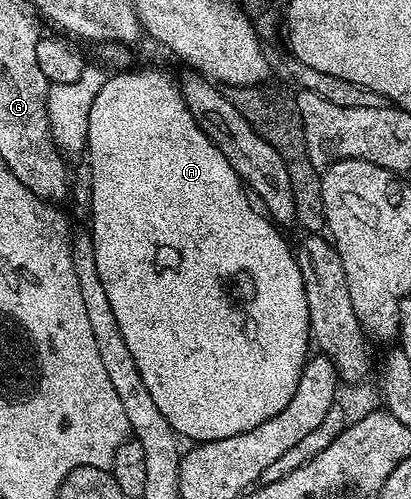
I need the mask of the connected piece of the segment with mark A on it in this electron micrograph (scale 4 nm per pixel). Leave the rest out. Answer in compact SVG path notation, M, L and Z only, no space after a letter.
M143 68L140 72L135 71L119 70L108 75L105 86L101 86L101 90L97 90L97 98L93 98L93 110L89 110L89 134L87 135L85 157L87 156L87 164L91 167L91 228L89 227L89 235L93 242L93 254L97 254L97 274L101 274L101 286L105 286L109 306L113 306L117 327L121 330L121 338L125 338L125 346L129 346L129 354L133 354L133 362L137 362L137 370L141 370L141 379L149 389L153 402L157 402L161 414L165 414L165 418L169 418L169 426L173 426L173 430L180 437L188 436L191 442L233 438L233 434L245 434L245 430L253 430L253 426L261 426L261 422L265 422L265 418L273 418L273 414L281 414L281 410L285 410L285 406L289 406L289 398L293 398L293 390L297 390L297 382L303 373L303 366L309 359L307 344L309 348L311 340L311 319L309 318L309 302L305 302L305 282L301 282L301 270L295 261L292 245L287 245L286 238L279 233L282 231L253 203L243 181L235 173L233 166L229 166L229 158L225 158L225 154L221 154L221 150L208 138L205 130L201 130L201 126L197 126L193 114L189 112L189 106L185 106L185 98L180 85L176 81L174 84L165 73L158 72L155 68Z

